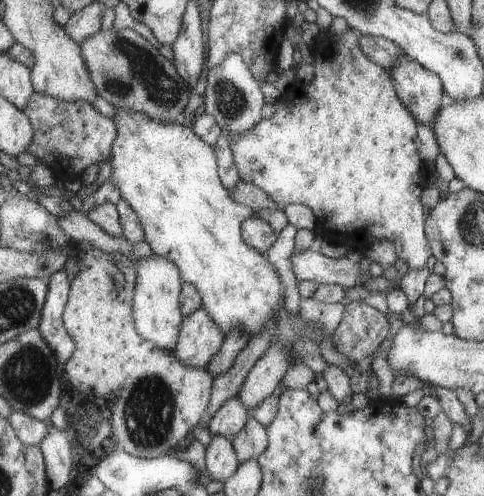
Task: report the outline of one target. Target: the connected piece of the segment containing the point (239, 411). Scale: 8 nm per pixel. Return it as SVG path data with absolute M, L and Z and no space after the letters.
M232 396L222 404L222 408L216 410L212 420L208 422L208 430L212 436L226 436L228 440L233 441L243 430L244 424L250 417L249 412L244 408L243 401L239 396Z

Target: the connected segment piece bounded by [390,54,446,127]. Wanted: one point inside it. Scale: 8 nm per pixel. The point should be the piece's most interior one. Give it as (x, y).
(421, 90)

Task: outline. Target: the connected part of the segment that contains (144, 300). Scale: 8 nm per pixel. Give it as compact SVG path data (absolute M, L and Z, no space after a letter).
M158 254L139 258L134 296L135 328L144 340L154 342L160 350L175 352L178 344L184 317L180 304L182 290L182 273L172 260Z

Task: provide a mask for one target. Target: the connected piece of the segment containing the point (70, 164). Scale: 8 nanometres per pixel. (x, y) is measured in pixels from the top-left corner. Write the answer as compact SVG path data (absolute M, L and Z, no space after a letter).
M40 92L32 93L23 111L27 113L32 128L35 129L34 138L28 144L27 151L38 158L39 164L51 170L54 180L64 189L63 197L70 202L77 194L68 191L64 182L79 177L88 166L102 164L110 159L112 144L119 134L115 121L96 111L90 102L58 100Z

